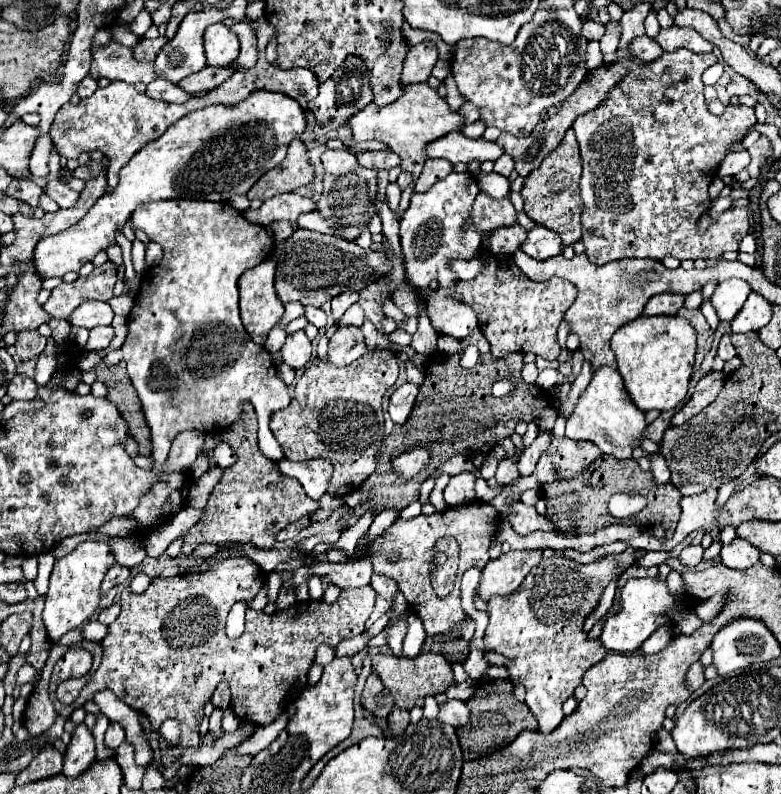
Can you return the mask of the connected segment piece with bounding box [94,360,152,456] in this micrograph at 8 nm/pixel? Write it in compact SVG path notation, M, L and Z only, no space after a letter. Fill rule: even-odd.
M100 360L94 366L94 372L96 372L96 380L106 384L108 400L114 402L114 406L118 408L118 412L126 420L128 434L138 444L138 454L148 456L150 450L152 450L150 448L150 434L148 434L150 430L148 430L148 424L144 420L138 394L136 394L134 386L132 386L132 382L126 374L124 362L120 362L116 366L106 366L106 362Z

